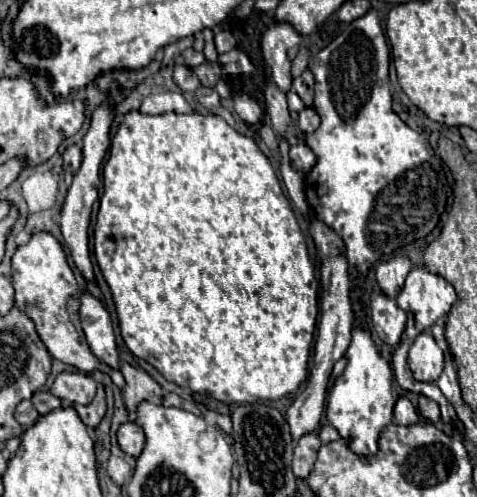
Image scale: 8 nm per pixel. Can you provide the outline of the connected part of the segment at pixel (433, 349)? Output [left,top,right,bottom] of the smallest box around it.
[408,332,444,382]

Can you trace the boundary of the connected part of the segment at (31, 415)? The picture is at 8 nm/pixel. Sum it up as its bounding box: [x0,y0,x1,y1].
[16,400,40,426]

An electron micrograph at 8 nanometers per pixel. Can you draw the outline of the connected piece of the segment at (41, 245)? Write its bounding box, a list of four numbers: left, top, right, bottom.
[12,232,124,388]

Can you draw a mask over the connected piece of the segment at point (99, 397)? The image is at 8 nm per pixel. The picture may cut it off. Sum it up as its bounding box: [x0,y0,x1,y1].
[74,382,106,428]

